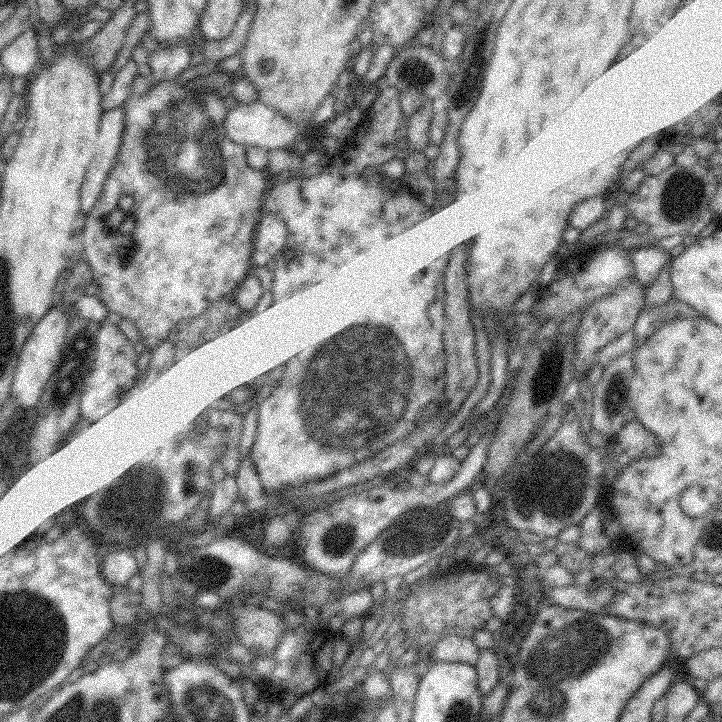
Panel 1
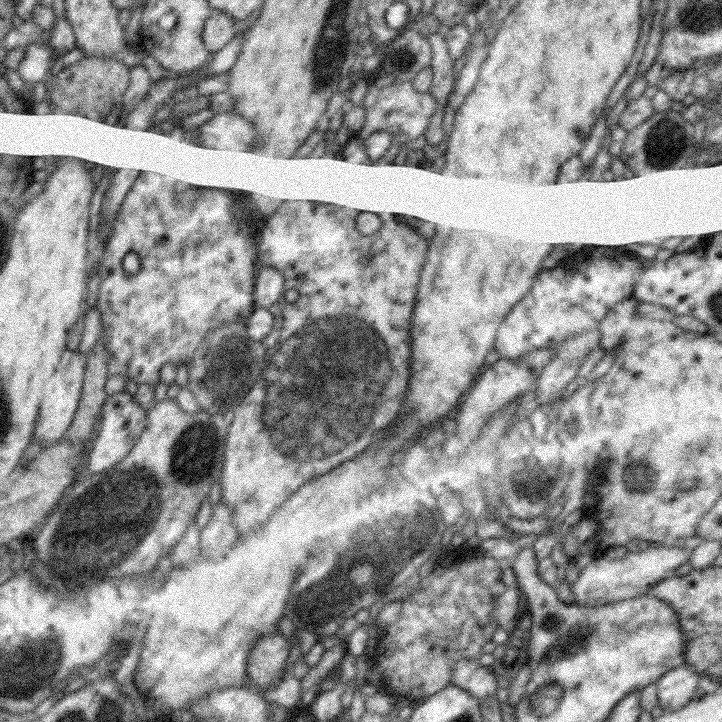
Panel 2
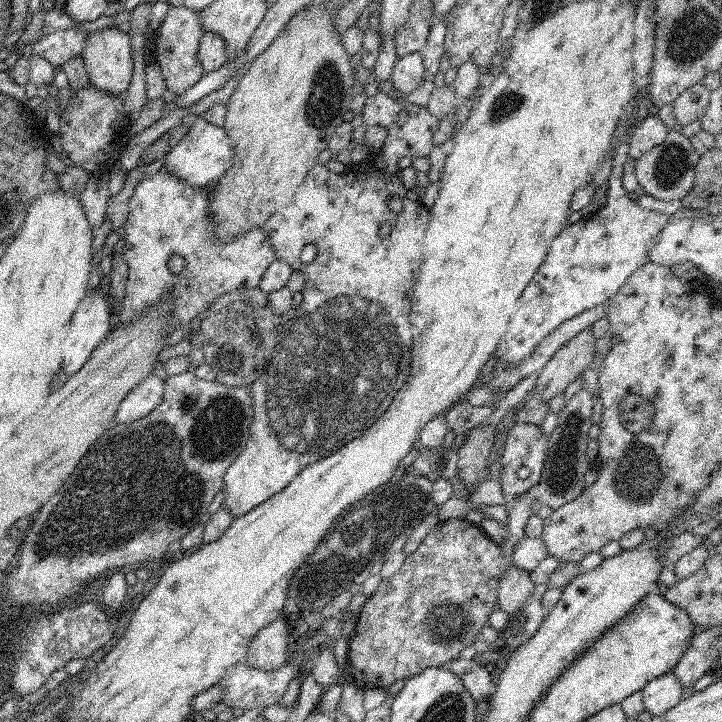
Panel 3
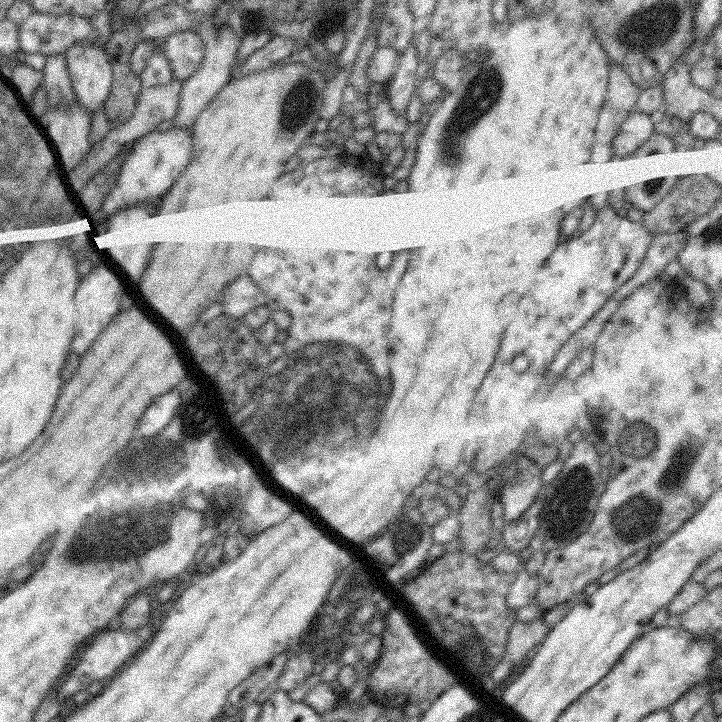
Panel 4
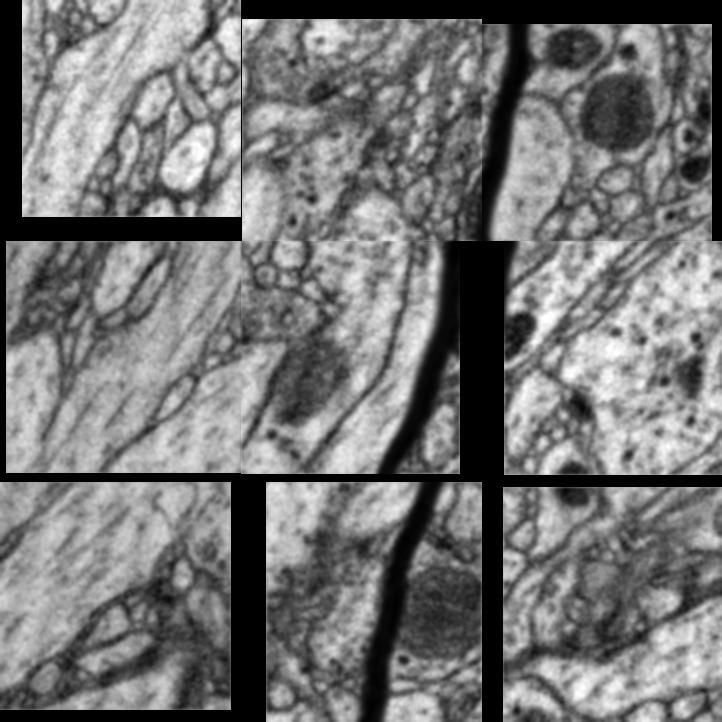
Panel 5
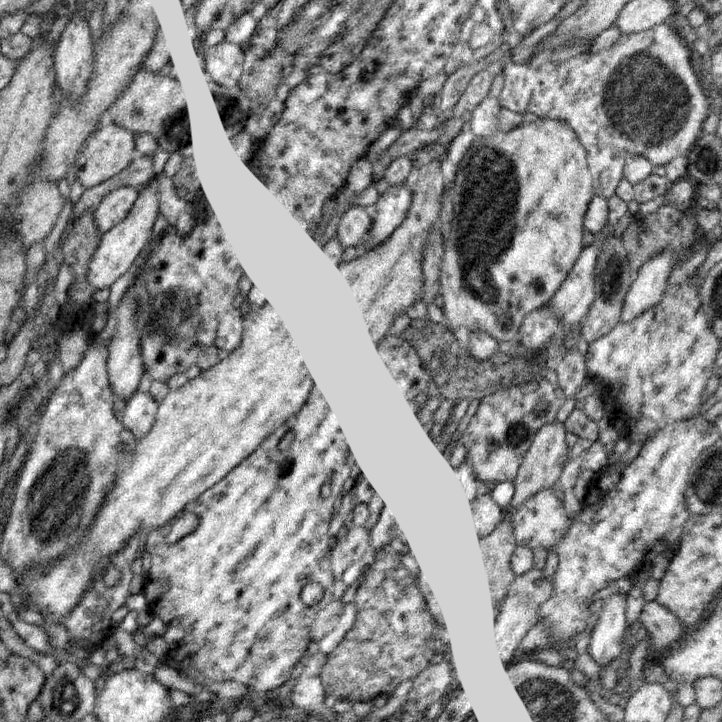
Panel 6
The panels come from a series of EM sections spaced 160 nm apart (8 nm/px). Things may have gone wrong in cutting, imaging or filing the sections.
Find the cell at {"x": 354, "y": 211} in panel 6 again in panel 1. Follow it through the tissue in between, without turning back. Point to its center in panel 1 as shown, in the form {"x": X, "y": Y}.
{"x": 197, "y": 200}

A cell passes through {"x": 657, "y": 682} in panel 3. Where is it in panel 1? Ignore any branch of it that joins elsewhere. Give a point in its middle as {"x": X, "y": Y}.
{"x": 681, "y": 699}

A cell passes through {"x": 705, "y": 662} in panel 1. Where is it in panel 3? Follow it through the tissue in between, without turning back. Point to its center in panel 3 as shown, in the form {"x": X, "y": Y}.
{"x": 708, "y": 645}

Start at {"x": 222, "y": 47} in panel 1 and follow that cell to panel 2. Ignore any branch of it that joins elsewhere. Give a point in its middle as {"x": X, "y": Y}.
{"x": 182, "y": 51}

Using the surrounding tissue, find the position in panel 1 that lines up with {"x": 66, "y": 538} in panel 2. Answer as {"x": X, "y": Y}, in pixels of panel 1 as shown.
{"x": 90, "y": 518}

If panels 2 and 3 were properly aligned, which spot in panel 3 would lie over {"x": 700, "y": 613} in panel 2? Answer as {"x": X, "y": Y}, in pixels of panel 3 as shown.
{"x": 690, "y": 609}

